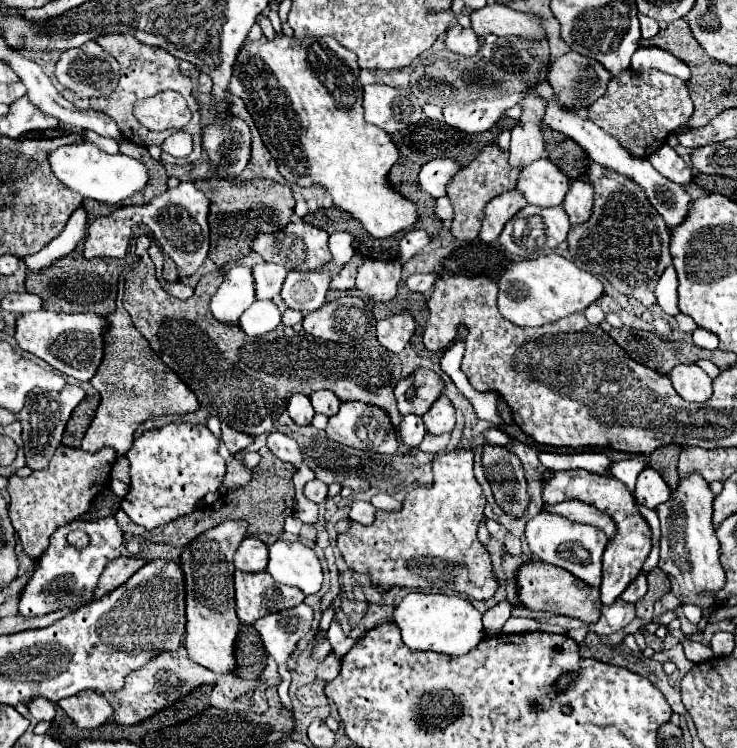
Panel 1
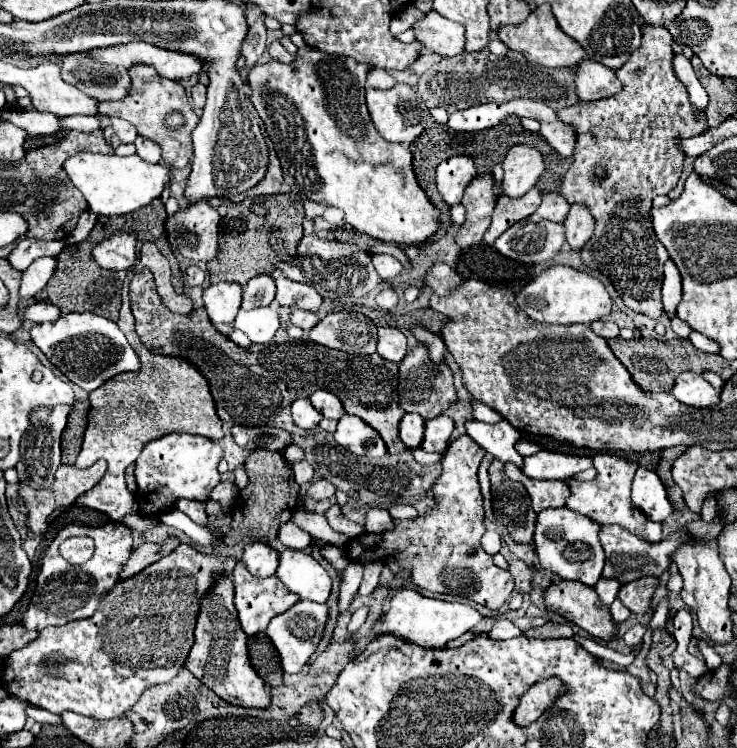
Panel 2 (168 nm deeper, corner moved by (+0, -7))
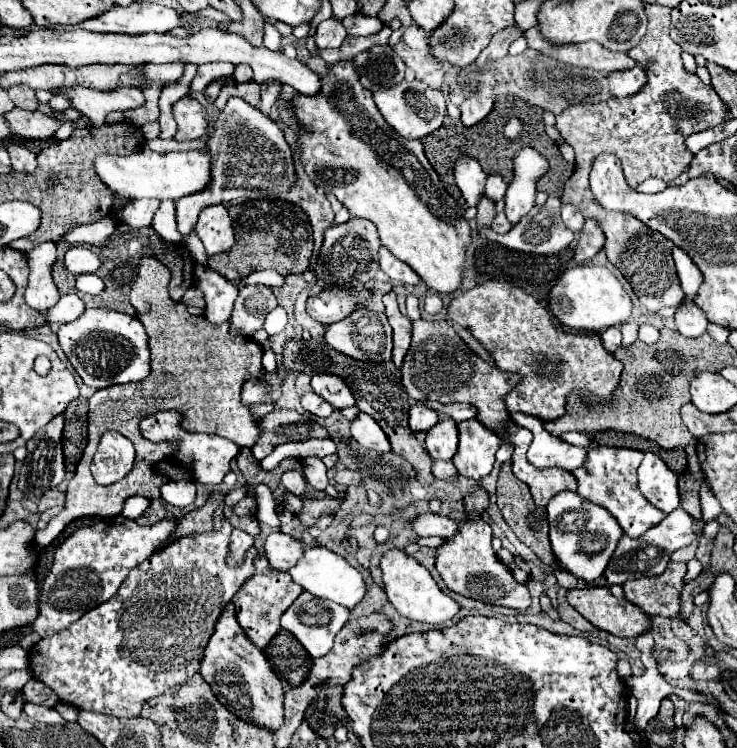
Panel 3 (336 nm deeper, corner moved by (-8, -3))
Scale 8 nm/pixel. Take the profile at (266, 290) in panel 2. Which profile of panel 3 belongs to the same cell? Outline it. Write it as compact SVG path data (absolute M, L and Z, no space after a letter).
M264 285L242 287L230 317L230 333L240 337L252 337L254 331L264 329L264 319L268 311L274 309L276 305L278 303L270 287Z

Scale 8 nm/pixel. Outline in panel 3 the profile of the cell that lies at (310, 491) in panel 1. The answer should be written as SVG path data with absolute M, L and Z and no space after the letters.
M344 469L344 471L338 471L336 477L334 477L336 485L340 489L346 489L350 485L360 485L362 483L362 475L358 471L350 471L350 469Z

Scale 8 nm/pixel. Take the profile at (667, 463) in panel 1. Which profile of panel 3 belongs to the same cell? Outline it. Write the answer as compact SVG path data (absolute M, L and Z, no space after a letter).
M690 443L690 447L686 447L686 455L688 455L688 473L680 475L678 479L678 487L680 487L680 507L684 511L688 511L688 515L692 515L692 519L700 519L702 511L700 511L700 485L702 485L702 475L700 475L700 465L698 465L698 457L696 457L696 445Z

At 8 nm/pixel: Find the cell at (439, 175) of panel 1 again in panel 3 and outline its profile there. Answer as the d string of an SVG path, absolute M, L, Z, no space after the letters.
M462 157L454 165L454 181L460 187L466 203L478 205L480 197L484 195L484 183L486 183L486 173L482 171L480 163L472 157Z

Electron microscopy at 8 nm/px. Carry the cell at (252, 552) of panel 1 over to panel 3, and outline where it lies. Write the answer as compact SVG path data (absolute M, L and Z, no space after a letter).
M272 533L266 539L264 553L266 553L266 557L274 569L288 571L304 555L304 545L302 545L302 541L290 537L290 535Z

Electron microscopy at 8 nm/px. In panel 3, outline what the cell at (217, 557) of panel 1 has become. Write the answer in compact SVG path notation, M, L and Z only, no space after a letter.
M228 603L216 623L216 631L204 651L200 665L202 679L210 685L216 699L244 723L278 731L284 723L284 689L280 677L270 667L266 655L254 647L234 617L234 605Z

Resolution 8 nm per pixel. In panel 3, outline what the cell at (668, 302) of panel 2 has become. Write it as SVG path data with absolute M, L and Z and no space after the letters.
M676 247L672 249L672 257L674 257L674 263L676 263L676 269L678 269L678 277L680 277L680 283L682 283L682 289L686 291L686 299L694 299L704 277L702 277L702 271L696 267L696 263L690 259L690 255Z

